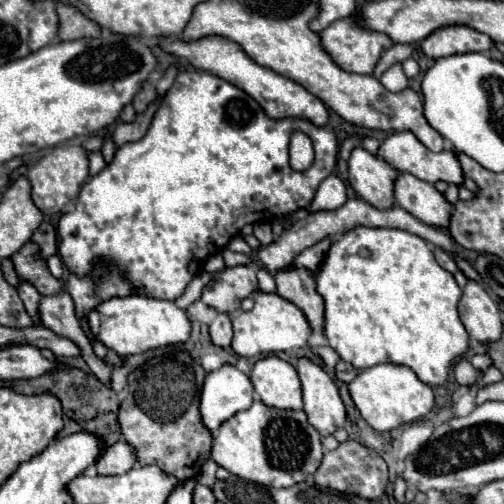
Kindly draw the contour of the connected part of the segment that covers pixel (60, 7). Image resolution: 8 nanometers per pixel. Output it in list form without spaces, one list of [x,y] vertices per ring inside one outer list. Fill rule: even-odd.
[[[56,4],[58,12],[58,40],[80,40],[80,38],[98,38],[100,28],[82,16],[76,8],[68,4]]]

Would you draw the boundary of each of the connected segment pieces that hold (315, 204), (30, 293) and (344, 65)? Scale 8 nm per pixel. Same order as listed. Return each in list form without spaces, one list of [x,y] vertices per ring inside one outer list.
[[[328,176],[310,202],[310,210],[336,210],[346,202],[346,186],[338,176]]]
[[[24,282],[24,284],[20,284],[18,294],[20,294],[20,298],[22,298],[22,302],[24,302],[24,308],[26,308],[28,316],[32,318],[34,326],[40,326],[40,314],[38,314],[40,294],[38,294],[38,290],[36,290],[30,282]]]
[[[354,16],[336,20],[322,30],[320,44],[342,70],[354,74],[370,74],[380,52],[392,46],[388,36],[362,28]]]

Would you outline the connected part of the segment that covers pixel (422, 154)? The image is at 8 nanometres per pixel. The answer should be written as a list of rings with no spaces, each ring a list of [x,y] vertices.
[[[394,132],[388,138],[384,138],[384,142],[378,148],[378,156],[382,156],[388,164],[392,164],[398,172],[408,172],[408,174],[412,174],[424,182],[430,182],[430,184],[444,180],[448,184],[454,182],[460,186],[464,180],[462,168],[456,160],[456,152],[452,152],[452,150],[442,150],[438,154],[430,152],[412,132]]]

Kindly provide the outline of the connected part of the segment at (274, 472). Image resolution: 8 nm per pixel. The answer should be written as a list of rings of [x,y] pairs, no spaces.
[[[256,400],[248,410],[226,420],[212,440],[212,460],[248,482],[288,488],[312,476],[322,462],[322,436],[308,422],[304,410],[282,410]]]

